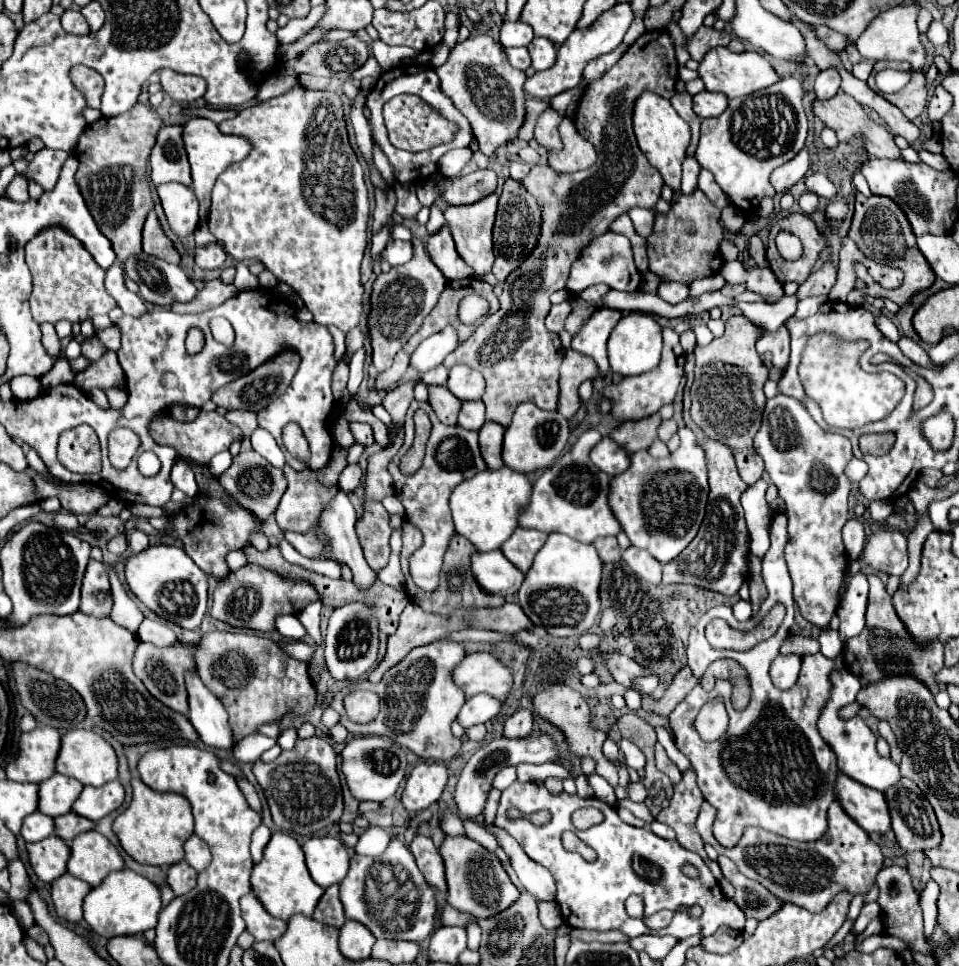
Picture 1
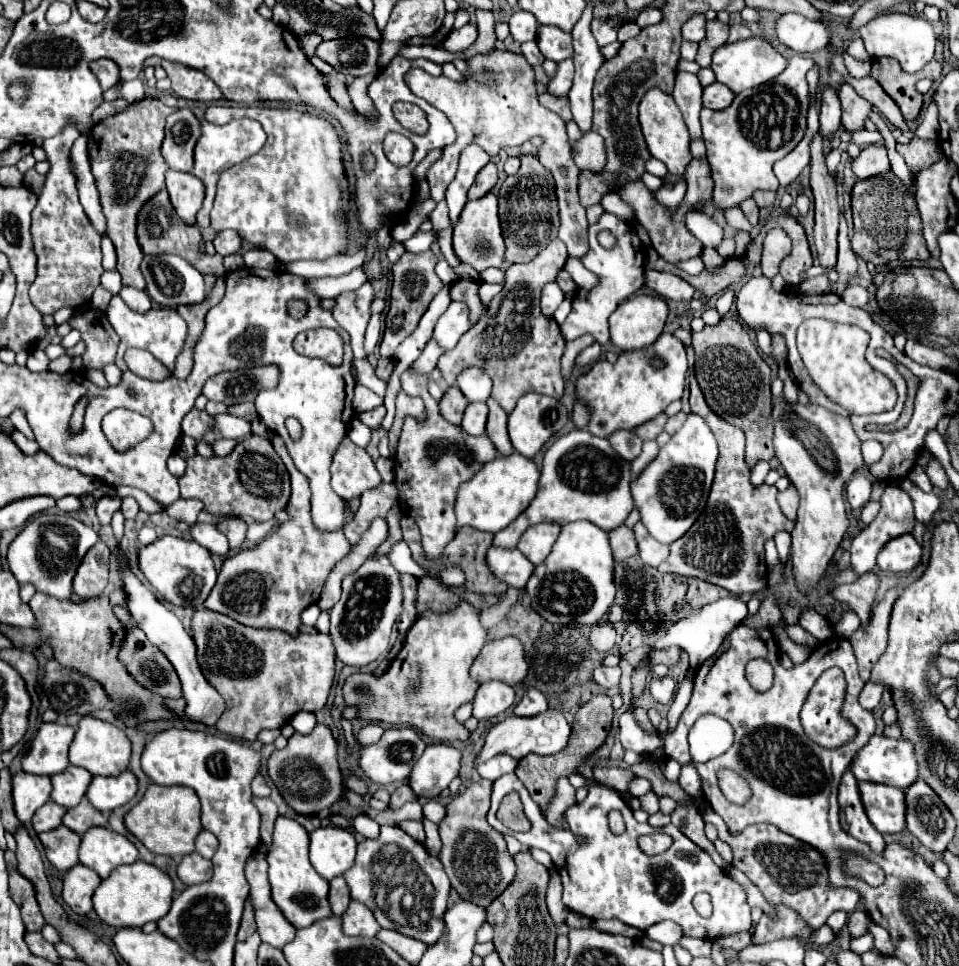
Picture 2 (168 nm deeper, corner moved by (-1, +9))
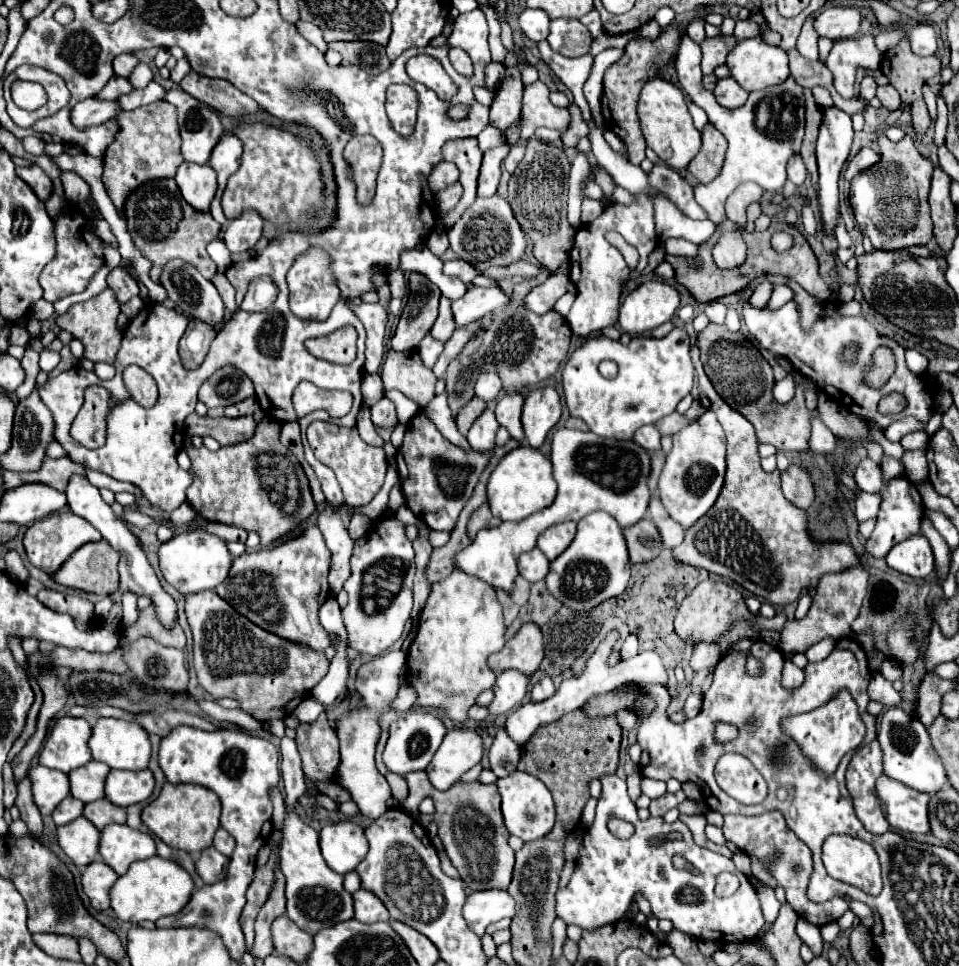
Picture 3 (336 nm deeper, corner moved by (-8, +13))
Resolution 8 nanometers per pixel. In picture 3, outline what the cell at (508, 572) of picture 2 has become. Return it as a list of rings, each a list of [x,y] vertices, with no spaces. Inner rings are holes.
[[[533,548],[531,552],[525,552],[519,556],[517,560],[517,568],[519,574],[529,580],[529,582],[539,582],[545,578],[547,570],[549,570],[549,560],[541,554],[541,550]]]

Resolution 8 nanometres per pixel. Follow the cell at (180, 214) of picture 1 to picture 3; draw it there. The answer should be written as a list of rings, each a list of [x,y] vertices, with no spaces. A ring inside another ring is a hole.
[[[183,162],[177,168],[175,182],[187,204],[191,204],[199,212],[209,210],[209,204],[217,190],[217,178],[215,178],[215,172],[207,164],[199,166],[199,164]]]

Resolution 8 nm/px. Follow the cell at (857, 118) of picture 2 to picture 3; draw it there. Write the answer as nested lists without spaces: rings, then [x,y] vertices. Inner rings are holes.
[[[865,76],[865,78],[861,80],[861,84],[859,84],[859,96],[869,102],[869,100],[875,96],[875,90],[877,90],[875,80],[873,80],[871,76]]]

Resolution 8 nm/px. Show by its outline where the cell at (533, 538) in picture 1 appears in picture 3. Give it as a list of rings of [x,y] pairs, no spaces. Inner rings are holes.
[[[559,522],[559,524],[553,524],[549,526],[547,530],[543,530],[537,538],[537,548],[549,558],[557,558],[573,540],[575,536],[575,530],[577,530],[577,524],[575,522]]]

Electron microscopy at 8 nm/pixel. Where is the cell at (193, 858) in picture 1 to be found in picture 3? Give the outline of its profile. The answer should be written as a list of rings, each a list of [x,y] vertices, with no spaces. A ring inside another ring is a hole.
[[[219,828],[215,832],[215,838],[213,838],[213,848],[219,850],[221,854],[225,854],[225,856],[231,856],[233,848],[235,848],[235,840],[233,840],[233,836],[227,830]]]

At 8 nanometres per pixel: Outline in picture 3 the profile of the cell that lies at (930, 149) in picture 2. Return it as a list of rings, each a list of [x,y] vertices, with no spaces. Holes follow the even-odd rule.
[[[881,136],[879,148],[881,162],[851,180],[849,202],[859,230],[871,240],[875,250],[891,252],[907,246],[927,246],[933,238],[933,220],[927,202],[933,162],[915,148],[909,136],[901,142],[891,142],[887,136]]]

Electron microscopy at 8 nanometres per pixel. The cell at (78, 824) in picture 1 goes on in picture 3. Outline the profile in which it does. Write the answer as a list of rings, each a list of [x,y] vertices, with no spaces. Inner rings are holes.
[[[99,798],[99,800],[93,800],[89,804],[85,804],[83,808],[83,818],[87,818],[97,830],[103,830],[103,826],[111,824],[111,822],[117,822],[117,824],[125,824],[127,820],[127,814],[123,808],[119,806],[113,806],[109,800],[105,798]]]

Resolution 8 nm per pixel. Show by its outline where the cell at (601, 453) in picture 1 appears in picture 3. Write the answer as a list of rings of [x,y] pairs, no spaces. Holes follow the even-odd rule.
[[[641,426],[641,428],[635,432],[635,436],[633,436],[633,440],[635,440],[641,448],[645,448],[645,450],[649,450],[649,452],[661,448],[659,438],[661,438],[661,434],[655,430],[655,426]]]

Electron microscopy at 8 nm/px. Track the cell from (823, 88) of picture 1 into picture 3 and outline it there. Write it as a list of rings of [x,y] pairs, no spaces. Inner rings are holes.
[[[835,106],[823,110],[823,124],[819,128],[819,140],[817,140],[817,164],[819,164],[819,204],[821,204],[821,222],[823,230],[833,236],[833,226],[837,218],[837,182],[841,168],[849,156],[853,140],[853,128],[851,128],[851,116]]]

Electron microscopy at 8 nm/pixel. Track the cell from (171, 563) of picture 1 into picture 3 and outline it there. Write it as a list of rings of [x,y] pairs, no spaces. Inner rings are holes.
[[[193,530],[175,534],[169,542],[163,542],[159,546],[159,568],[163,572],[163,578],[187,596],[203,590],[213,590],[217,584],[221,584],[231,568],[231,556],[223,540],[205,530]]]

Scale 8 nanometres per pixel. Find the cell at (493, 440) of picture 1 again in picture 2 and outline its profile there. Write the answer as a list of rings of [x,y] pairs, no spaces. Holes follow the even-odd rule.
[[[490,398],[486,404],[490,408],[488,424],[486,424],[486,436],[494,442],[494,446],[496,446],[496,450],[500,454],[508,456],[508,454],[514,452],[512,442],[510,442],[508,432],[506,432],[506,418],[508,418],[508,414],[504,412],[504,408],[494,398]]]

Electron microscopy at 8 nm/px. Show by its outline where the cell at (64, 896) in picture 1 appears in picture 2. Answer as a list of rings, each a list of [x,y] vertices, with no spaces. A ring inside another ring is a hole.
[[[76,864],[64,876],[62,898],[76,914],[88,914],[92,910],[92,894],[100,882],[100,876],[92,868]]]

